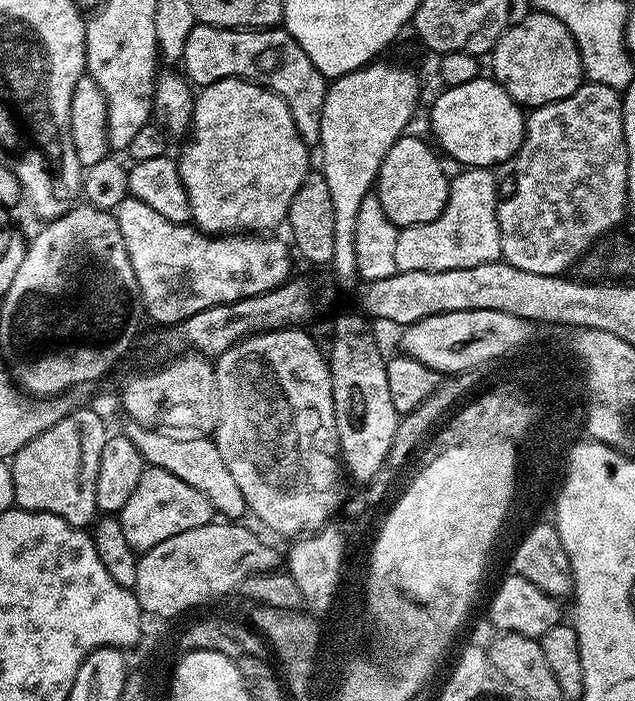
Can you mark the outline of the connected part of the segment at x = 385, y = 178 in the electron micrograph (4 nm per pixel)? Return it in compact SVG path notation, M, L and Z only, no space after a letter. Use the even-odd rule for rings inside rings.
M402 135L398 142L394 142L394 146L390 146L390 154L386 154L374 185L374 194L382 202L386 218L390 218L397 229L434 222L448 201L450 176L444 173L440 165L441 157L431 143L428 145L426 141L412 135Z

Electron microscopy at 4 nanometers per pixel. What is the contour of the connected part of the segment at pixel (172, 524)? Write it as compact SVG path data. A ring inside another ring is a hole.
M148 466L145 467L142 478L138 478L138 486L134 494L130 494L118 519L126 542L137 553L143 554L158 546L158 542L174 538L174 534L183 534L185 530L213 523L214 513L210 502L206 502L206 494L198 494L194 486L186 486L186 482L182 482L182 478L174 478L170 470Z

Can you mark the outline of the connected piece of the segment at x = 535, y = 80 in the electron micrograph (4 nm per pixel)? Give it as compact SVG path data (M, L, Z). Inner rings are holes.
M529 11L527 16L509 26L492 47L491 60L491 75L496 83L504 87L516 104L528 110L570 98L585 79L582 58L570 30L545 12Z

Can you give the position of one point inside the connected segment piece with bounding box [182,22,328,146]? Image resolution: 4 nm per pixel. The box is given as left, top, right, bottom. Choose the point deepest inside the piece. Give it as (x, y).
(270, 56)

